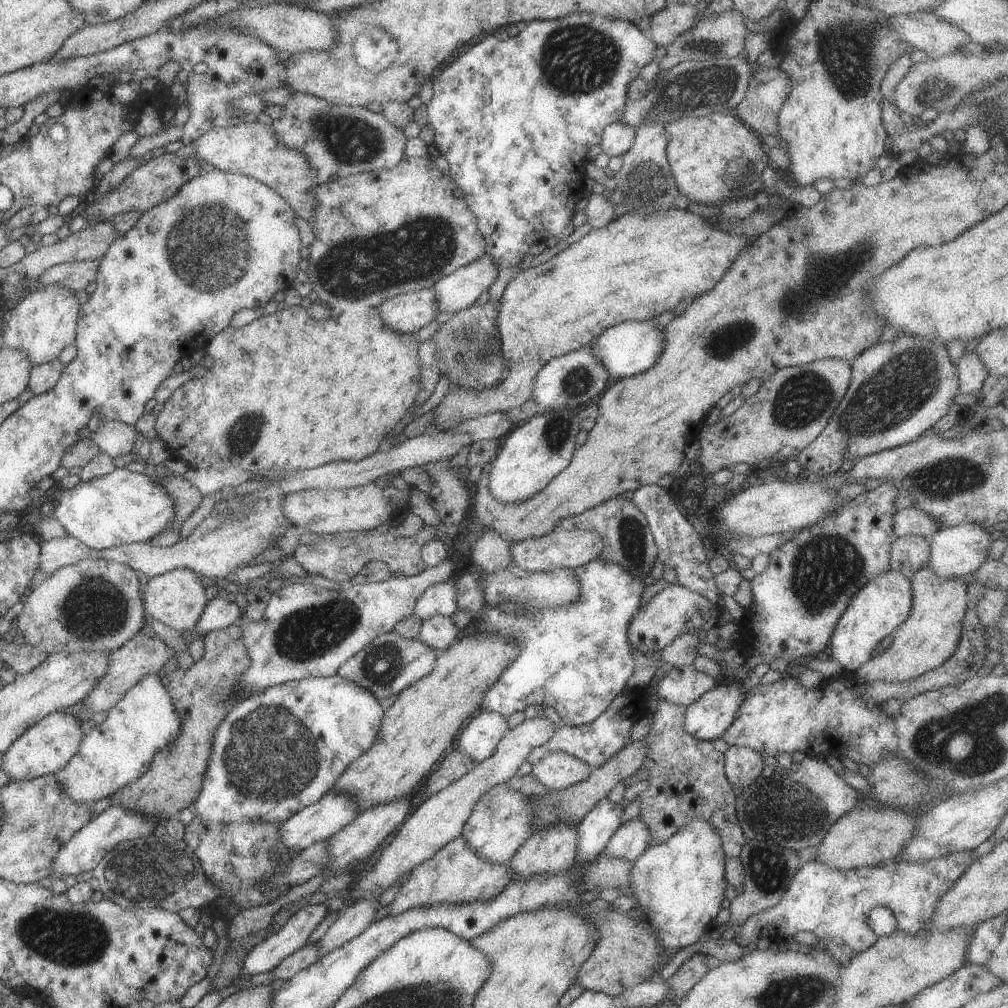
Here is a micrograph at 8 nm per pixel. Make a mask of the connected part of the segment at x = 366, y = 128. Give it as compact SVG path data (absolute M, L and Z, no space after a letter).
M296 92L287 105L282 106L284 116L273 120L277 137L286 147L302 151L310 166L316 172L316 182L329 183L340 177L369 173L380 169L395 167L404 157L405 144L408 141L403 129L394 126L382 113L372 113L366 107L330 104L327 100Z

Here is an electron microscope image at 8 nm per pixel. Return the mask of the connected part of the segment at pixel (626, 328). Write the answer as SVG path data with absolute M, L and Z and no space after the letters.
M653 320L624 321L607 328L590 344L596 358L615 379L627 379L649 369L660 358L665 345L665 332Z

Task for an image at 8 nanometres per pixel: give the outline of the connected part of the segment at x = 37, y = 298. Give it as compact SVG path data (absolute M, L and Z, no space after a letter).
M60 283L30 291L6 316L3 346L24 351L34 365L59 358L60 353L76 340L81 304L74 293Z

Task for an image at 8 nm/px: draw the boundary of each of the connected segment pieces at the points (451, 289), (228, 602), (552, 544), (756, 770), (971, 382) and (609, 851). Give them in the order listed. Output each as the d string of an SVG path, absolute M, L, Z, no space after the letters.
M486 252L478 260L442 277L433 286L439 312L457 313L471 307L482 292L489 290L499 272L499 264Z
M222 594L208 601L196 628L202 634L207 634L210 631L228 628L232 625L240 627L243 616L243 611L240 611L238 604L231 597Z
M558 528L547 535L529 538L518 543L509 543L513 562L530 572L546 572L555 568L573 568L584 566L598 559L605 549L605 540L594 531L574 529L567 531Z
M734 745L725 752L725 773L736 796L762 776L763 757L751 748Z
M965 352L956 365L959 368L959 392L979 395L989 370L977 352Z
M635 817L619 826L619 829L610 837L602 854L632 862L650 846L649 826L646 826L640 817Z

